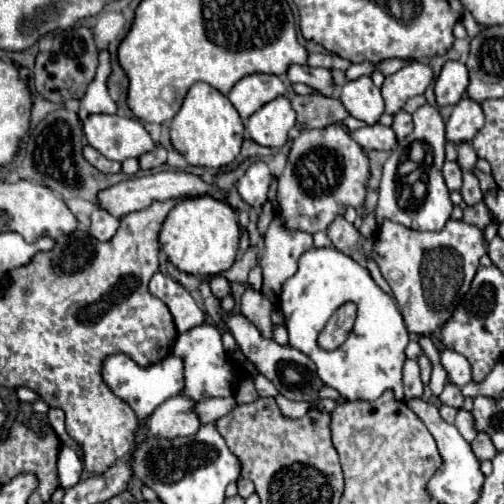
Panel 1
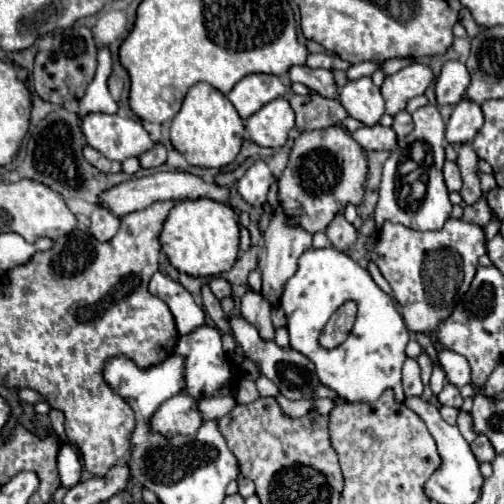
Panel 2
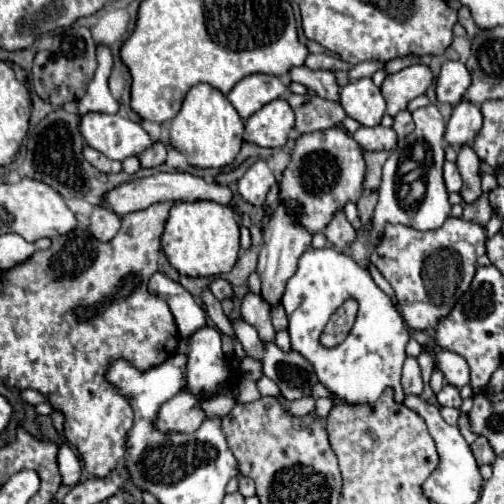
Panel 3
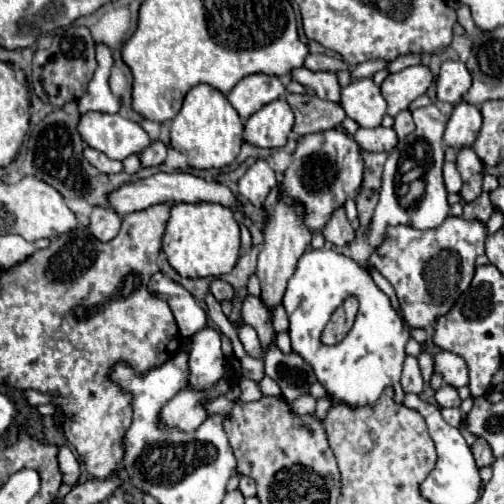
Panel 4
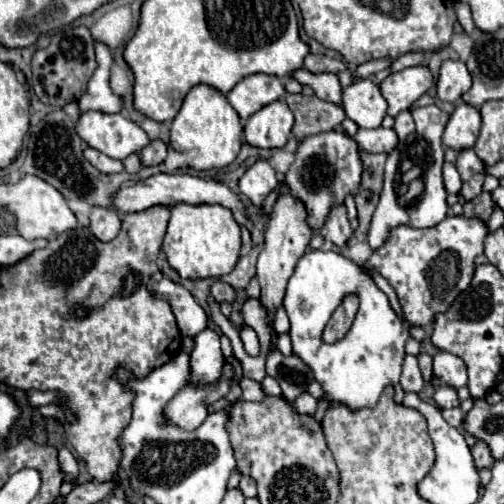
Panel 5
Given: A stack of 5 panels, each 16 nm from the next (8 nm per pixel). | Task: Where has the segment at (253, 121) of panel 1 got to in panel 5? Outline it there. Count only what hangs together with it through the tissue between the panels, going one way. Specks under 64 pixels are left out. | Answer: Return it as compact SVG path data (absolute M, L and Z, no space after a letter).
M276 100L276 104L268 104L268 108L262 108L246 120L244 140L256 148L284 148L292 124L292 110L284 100Z

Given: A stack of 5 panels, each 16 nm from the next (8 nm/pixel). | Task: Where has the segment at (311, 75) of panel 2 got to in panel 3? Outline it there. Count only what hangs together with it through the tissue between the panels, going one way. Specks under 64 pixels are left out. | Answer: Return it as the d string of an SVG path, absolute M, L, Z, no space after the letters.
M300 66L300 68L292 68L290 80L304 84L306 88L314 90L320 98L326 98L326 100L338 100L340 98L340 86L338 86L336 76L332 72L310 70L306 66Z

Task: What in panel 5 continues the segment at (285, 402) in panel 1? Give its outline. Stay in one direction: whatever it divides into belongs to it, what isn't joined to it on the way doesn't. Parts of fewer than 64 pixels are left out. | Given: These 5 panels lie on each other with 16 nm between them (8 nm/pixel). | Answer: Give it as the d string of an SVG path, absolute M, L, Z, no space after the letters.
M308 392L300 394L300 396L294 400L294 408L296 408L296 412L300 412L300 414L310 414L310 416L314 416L316 406L318 406L318 400L316 400L314 396L310 396Z

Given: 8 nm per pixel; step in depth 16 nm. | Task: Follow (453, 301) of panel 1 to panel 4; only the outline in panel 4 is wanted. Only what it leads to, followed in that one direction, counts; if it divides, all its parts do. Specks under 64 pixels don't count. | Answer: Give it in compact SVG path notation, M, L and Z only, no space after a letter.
M448 216L440 226L416 230L410 226L392 226L388 236L368 258L368 268L376 268L396 290L402 316L410 328L434 326L440 314L446 314L456 296L464 292L476 270L476 256L484 254L488 232L480 220Z

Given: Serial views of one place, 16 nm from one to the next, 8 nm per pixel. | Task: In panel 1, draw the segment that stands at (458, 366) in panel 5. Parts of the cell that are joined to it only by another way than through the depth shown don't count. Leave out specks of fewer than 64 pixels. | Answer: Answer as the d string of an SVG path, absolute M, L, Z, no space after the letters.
M444 348L440 352L440 362L448 374L448 382L456 384L458 388L462 388L464 384L468 384L472 380L472 370L468 360L464 360L464 356L460 356L458 352L452 352L448 348Z

